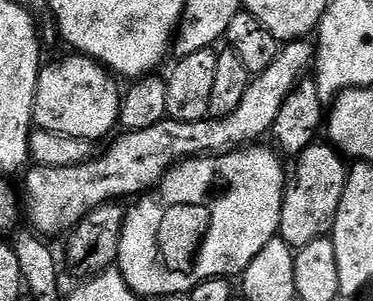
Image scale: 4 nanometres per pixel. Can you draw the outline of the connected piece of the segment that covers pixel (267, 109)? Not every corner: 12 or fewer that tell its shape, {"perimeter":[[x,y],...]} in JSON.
{"perimeter":[[283,44],[238,109],[117,134],[77,167],[23,176],[29,224],[63,236],[185,159],[263,140],[313,63]]}

